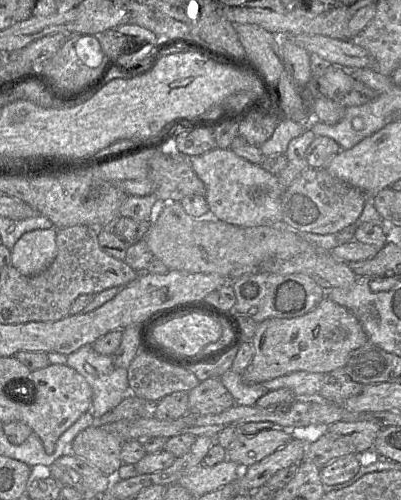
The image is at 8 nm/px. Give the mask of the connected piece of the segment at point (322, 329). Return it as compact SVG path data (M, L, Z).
M326 295L305 315L290 319L271 318L259 323L251 340L254 356L241 376L244 382L256 384L297 371L329 373L344 368L351 352L367 342L360 321Z

